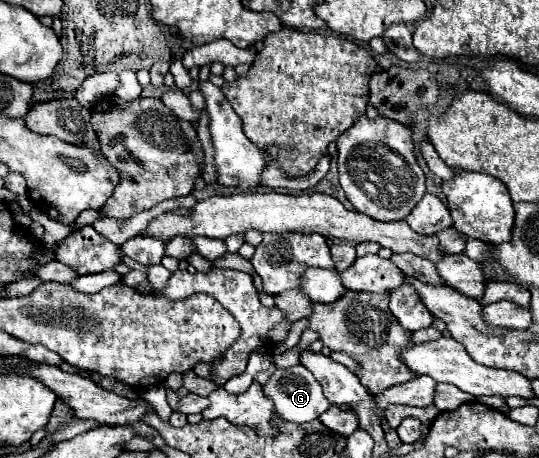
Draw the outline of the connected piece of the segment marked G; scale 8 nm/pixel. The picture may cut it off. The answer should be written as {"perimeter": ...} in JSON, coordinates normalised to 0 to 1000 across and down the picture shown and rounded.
{"perimeter":[[[560,795],[527,812],[512,812],[501,852],[519,891],[512,900],[519,900],[527,917],[549,926],[575,921],[612,891],[612,878],[597,860],[594,834],[586,834],[579,812],[568,808]]]}

